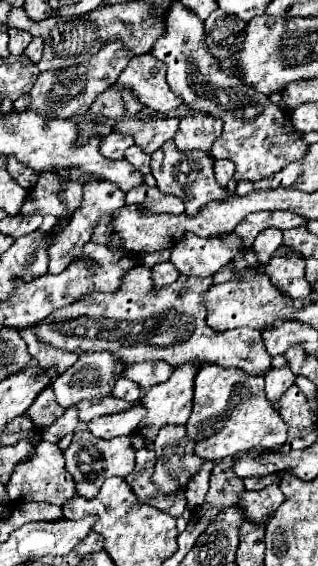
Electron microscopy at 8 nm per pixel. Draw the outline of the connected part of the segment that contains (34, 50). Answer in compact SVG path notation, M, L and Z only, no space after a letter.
M33 37L33 41L31 41L29 47L25 49L25 55L27 55L33 63L39 63L39 59L41 59L41 55L43 55L43 39Z

